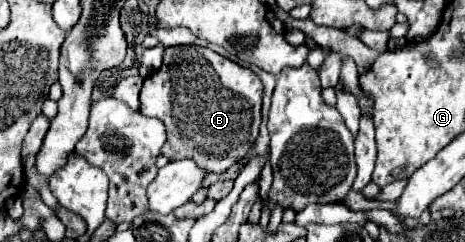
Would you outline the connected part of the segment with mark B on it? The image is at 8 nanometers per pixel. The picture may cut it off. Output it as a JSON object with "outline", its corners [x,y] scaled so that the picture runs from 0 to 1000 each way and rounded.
{"outline":[[[357,194],[348,277],[310,326],[301,426],[305,475],[335,483],[357,517],[361,583],[348,640],[366,665],[417,657],[452,715],[477,715],[525,657],[555,566],[563,335],[533,277],[447,194]]]}

